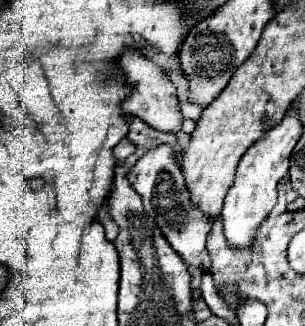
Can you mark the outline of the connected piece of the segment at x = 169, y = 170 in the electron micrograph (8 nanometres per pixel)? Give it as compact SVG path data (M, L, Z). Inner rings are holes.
M158 145L156 149L146 151L138 163L130 169L126 175L130 185L134 185L134 191L140 193L144 213L150 215L156 223L170 247L190 265L210 271L210 255L206 253L206 235L210 231L210 217L202 217L192 205L190 205L190 193L186 189L186 181L182 177L182 171L174 163L174 153L170 145Z

